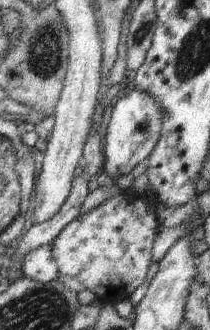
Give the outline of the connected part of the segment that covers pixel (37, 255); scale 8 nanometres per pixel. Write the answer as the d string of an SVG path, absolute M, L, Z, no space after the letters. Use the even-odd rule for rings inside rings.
M52 243L28 253L22 263L22 275L40 283L50 283L58 278L59 270L54 260Z

